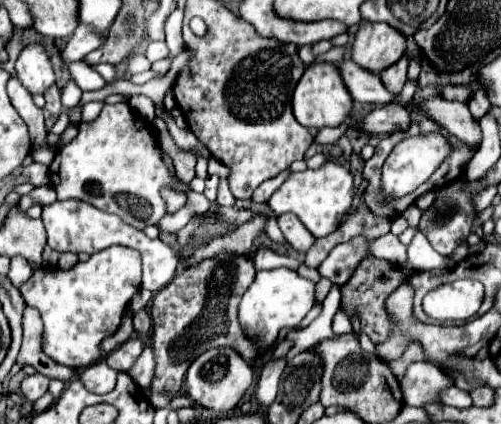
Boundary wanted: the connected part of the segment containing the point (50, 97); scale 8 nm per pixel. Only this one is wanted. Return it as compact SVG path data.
M55 84L49 86L43 96L45 96L45 108L47 108L47 112L59 116L61 110L63 110L63 106L61 106L61 94L59 94L57 86L55 86Z

